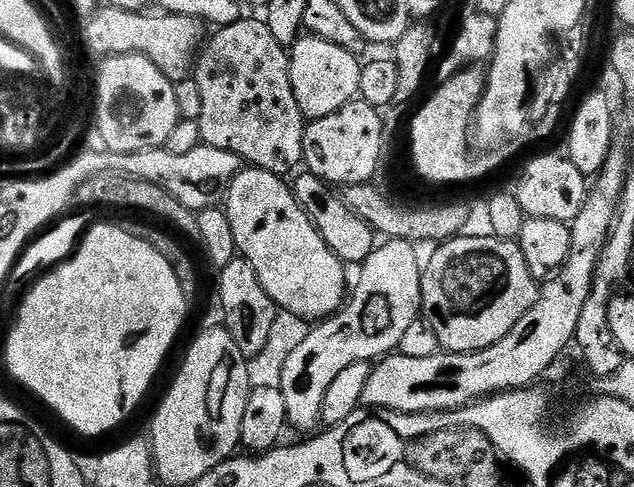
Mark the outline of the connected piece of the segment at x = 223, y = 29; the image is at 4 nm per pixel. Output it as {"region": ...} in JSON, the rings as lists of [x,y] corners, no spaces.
{"region":[[[242,18],[234,24],[218,27],[214,32],[217,33],[214,36],[212,33],[201,48],[191,75],[195,82],[199,82],[203,101],[203,114],[199,114],[197,119],[202,145],[215,150],[227,150],[246,165],[262,168],[282,178],[288,177],[288,172],[296,173],[305,159],[303,134],[307,121],[299,110],[299,102],[295,102],[286,45],[275,42],[269,25],[261,18]]]}

